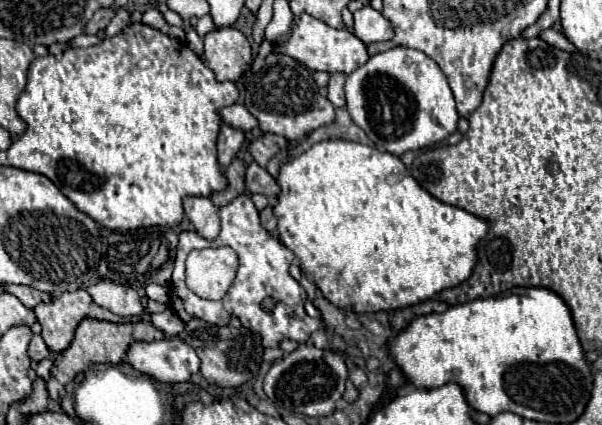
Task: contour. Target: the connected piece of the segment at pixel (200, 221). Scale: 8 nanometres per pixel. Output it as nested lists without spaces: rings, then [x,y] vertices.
[[[184,197],[184,213],[206,239],[216,239],[220,233],[218,207],[208,197]]]

